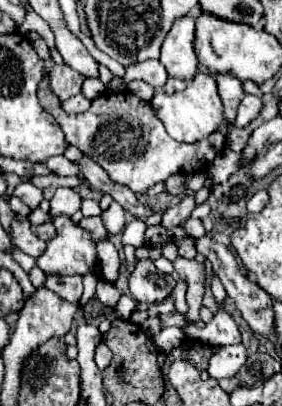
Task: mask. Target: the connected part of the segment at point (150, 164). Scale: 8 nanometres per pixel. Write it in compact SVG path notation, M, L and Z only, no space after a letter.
M43 77L39 83L39 101L63 127L69 145L75 145L83 155L99 163L115 183L129 187L137 195L157 183L163 183L169 175L207 171L225 145L225 137L219 131L213 131L209 137L195 143L179 143L171 139L163 123L153 113L151 103L141 101L131 91L103 93L93 99L87 113L71 117L61 109L61 101L51 91L49 79Z

